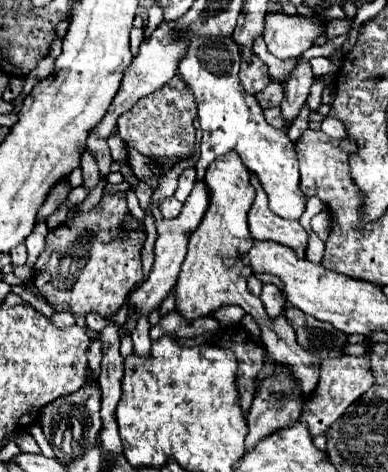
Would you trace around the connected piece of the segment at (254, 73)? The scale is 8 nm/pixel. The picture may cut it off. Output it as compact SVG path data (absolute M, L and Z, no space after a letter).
M254 56L254 64L246 64L246 60L242 60L240 82L242 82L244 90L252 96L262 92L272 82L270 74L268 74L268 66L258 56Z

